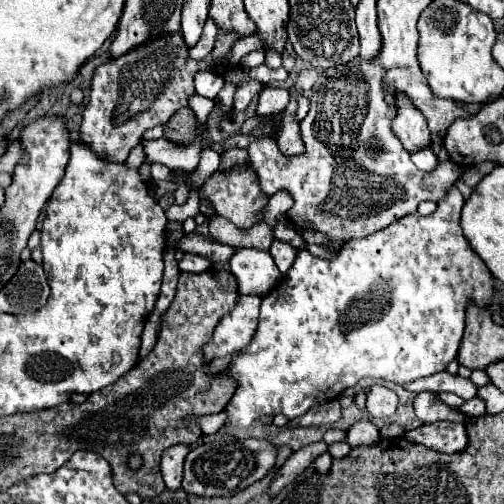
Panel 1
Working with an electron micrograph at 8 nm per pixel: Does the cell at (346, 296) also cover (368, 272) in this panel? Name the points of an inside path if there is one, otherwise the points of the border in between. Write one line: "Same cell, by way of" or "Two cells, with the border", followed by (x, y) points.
Same cell, by way of (359, 286)

